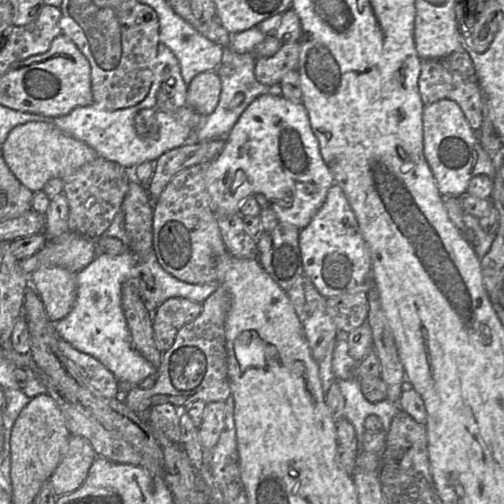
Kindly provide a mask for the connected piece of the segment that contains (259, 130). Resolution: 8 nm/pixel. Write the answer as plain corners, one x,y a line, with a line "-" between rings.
271,94
261,95
247,106
225,136
223,150
205,166
205,185
214,214
239,214
240,205
245,199
262,194
278,222
290,224
298,230
310,223
333,184
333,177
320,155
319,144
311,130
305,107

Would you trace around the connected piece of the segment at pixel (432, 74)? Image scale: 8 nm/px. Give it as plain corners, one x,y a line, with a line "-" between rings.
463,48
442,58
421,60
418,84
425,106
441,99
453,100
461,108
470,127
479,131
483,119
483,93
471,57

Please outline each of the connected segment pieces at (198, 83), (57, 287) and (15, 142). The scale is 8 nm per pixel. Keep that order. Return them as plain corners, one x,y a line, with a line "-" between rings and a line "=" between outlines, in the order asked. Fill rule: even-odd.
215,71
196,75
187,85
187,105
202,116
209,116
216,109
221,94
221,80
=
42,267
29,275
30,285
41,299
47,317
51,322
57,322
66,317
74,307
77,296
77,273
60,267
=
27,122
14,127
1,145
1,155
15,177
33,193
43,190
52,178
64,179
99,157
86,143
46,122

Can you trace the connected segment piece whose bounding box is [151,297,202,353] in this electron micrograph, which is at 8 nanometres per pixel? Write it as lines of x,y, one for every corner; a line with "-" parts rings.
172,297
160,305
152,314
154,338
157,348
168,351
178,331
195,320
202,310
202,304
186,298

